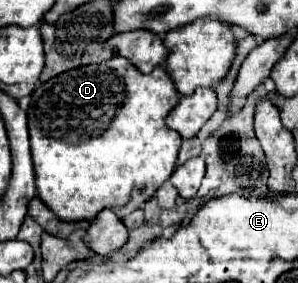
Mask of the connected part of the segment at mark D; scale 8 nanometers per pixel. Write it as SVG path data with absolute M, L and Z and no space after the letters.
M113 56L95 66L67 70L43 82L31 94L27 110L37 196L57 218L69 222L93 220L103 208L113 208L119 218L137 210L175 172L181 136L167 128L165 118L177 102L179 92L163 66L143 74L123 56Z

